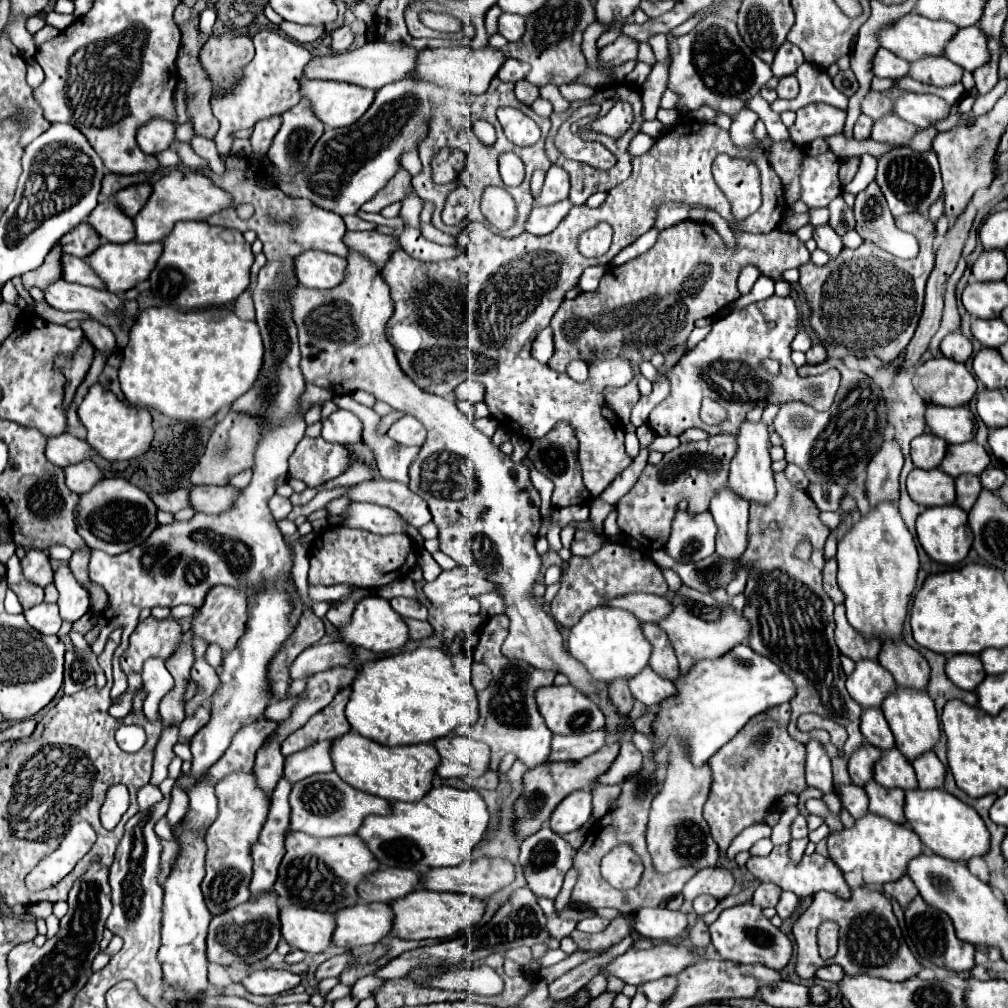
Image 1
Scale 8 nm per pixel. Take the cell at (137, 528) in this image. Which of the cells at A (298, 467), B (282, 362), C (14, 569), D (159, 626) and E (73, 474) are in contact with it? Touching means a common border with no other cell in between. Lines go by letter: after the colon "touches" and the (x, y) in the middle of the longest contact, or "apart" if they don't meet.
A: apart
B: touches (124, 551)
C: apart
D: apart
E: touches (92, 486)

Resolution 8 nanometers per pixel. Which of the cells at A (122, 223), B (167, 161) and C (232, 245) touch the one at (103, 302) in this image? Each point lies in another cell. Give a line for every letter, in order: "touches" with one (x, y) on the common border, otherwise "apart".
A: apart
B: apart
C: apart

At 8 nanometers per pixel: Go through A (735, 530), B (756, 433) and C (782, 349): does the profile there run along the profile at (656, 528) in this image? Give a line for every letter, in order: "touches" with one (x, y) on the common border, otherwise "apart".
A: touches (715, 496)
B: touches (731, 460)
C: touches (722, 433)

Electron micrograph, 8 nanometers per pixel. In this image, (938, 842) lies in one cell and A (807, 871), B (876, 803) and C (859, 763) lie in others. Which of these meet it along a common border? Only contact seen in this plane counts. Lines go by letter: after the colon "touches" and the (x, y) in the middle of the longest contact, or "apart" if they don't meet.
A: apart
B: touches (903, 808)
C: apart

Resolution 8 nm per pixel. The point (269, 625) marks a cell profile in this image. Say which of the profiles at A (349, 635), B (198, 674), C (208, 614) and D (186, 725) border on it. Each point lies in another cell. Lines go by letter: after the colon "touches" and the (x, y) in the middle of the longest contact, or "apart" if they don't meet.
A: apart
B: touches (218, 685)
C: touches (246, 623)
D: touches (206, 721)

